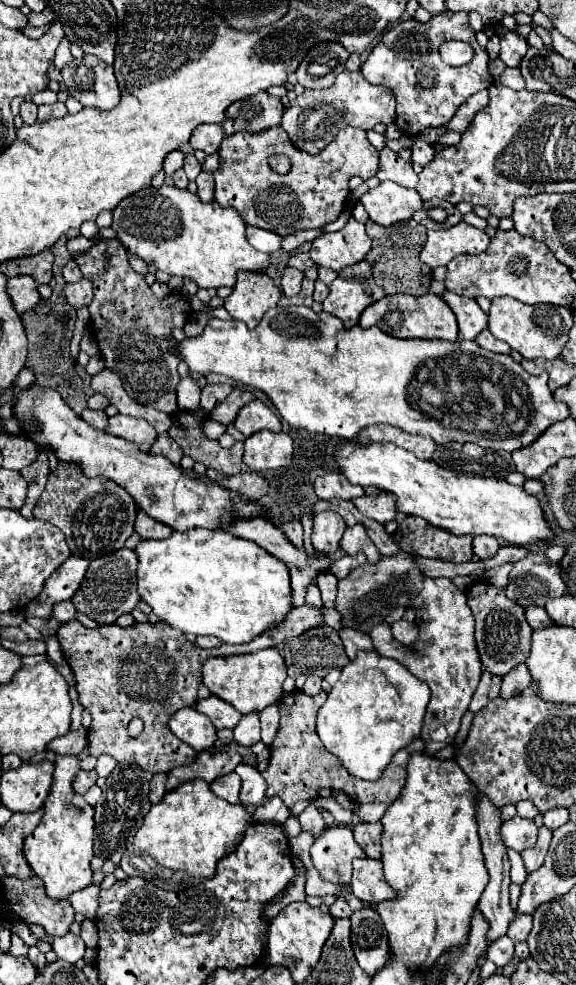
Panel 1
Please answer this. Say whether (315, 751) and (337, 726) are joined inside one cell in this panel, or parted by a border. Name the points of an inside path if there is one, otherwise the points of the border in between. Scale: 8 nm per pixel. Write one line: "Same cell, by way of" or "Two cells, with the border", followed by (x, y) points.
Two cells, with the border (328, 693), (326, 702), (320, 707), (317, 714), (316, 731), (324, 747), (334, 755), (337, 755), (341, 764), (344, 764), (344, 767), (350, 772)

